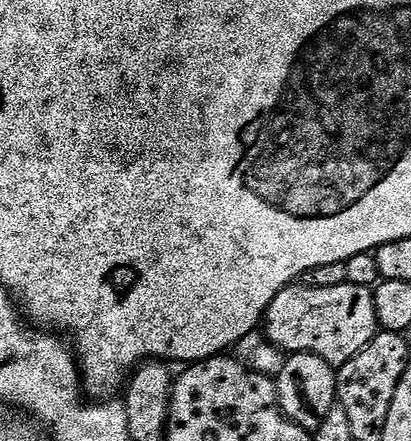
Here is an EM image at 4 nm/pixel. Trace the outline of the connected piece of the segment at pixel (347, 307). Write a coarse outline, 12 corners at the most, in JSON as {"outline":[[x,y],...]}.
{"outline":[[287,285],[263,332],[346,364],[378,332],[374,292]]}

